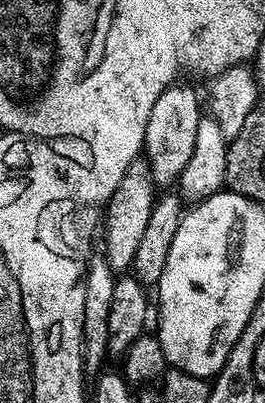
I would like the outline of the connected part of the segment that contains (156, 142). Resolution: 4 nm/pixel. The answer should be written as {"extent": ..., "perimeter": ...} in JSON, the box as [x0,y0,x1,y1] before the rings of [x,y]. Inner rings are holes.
{"extent":[145,81,200,184],"perimeter":[[[182,81],[172,83],[163,90],[161,97],[157,97],[157,105],[153,105],[153,113],[149,113],[145,140],[145,155],[150,162],[156,184],[174,184],[185,165],[189,165],[189,157],[193,157],[193,144],[197,141],[200,118],[199,95]]]}

